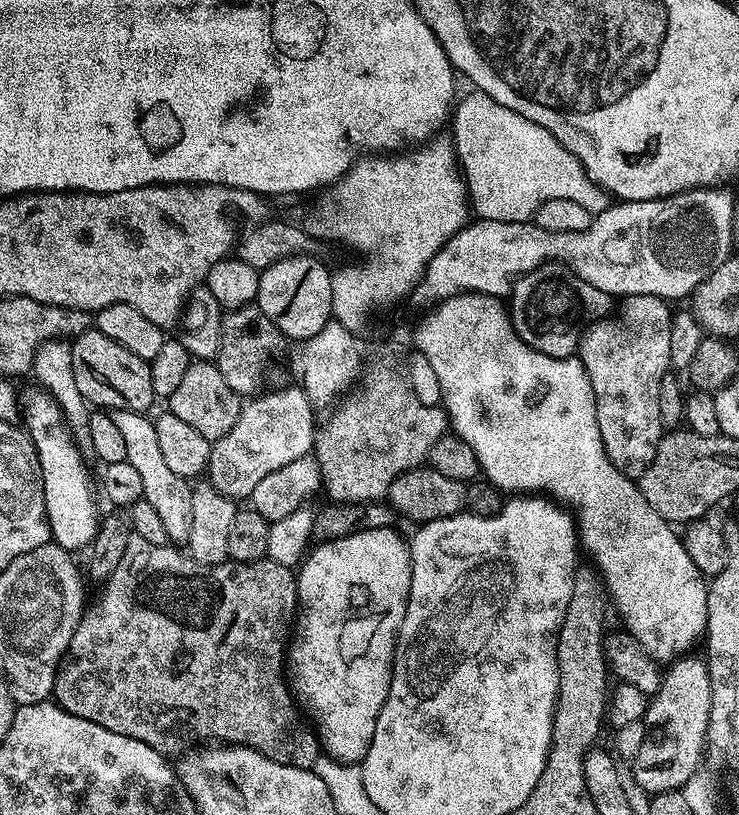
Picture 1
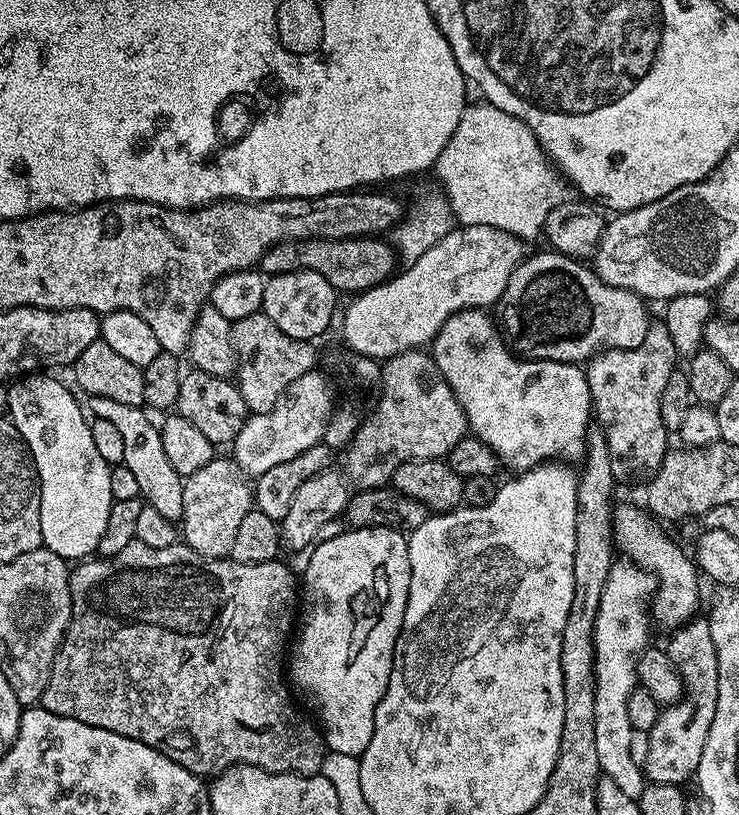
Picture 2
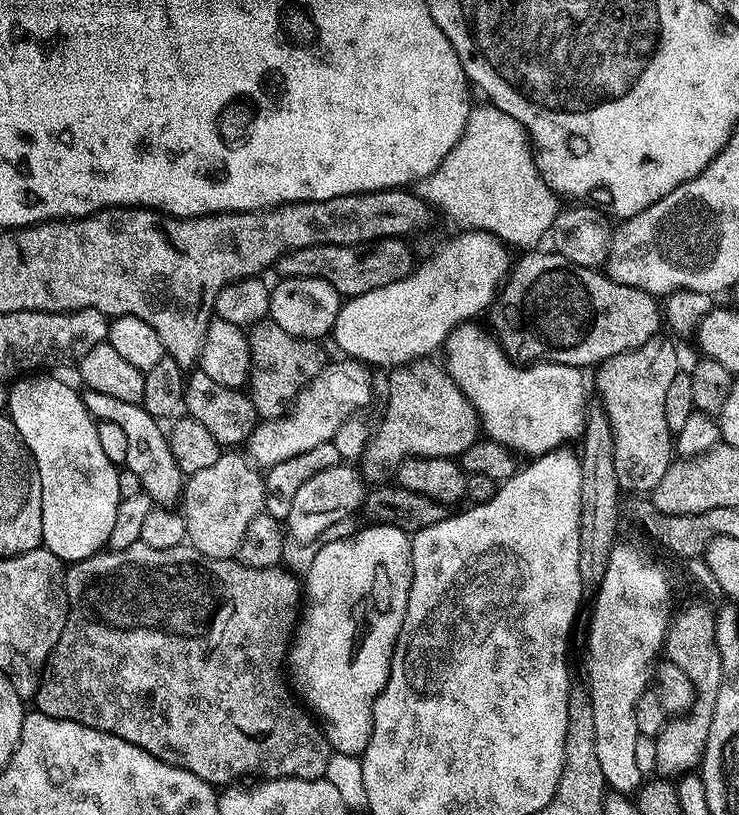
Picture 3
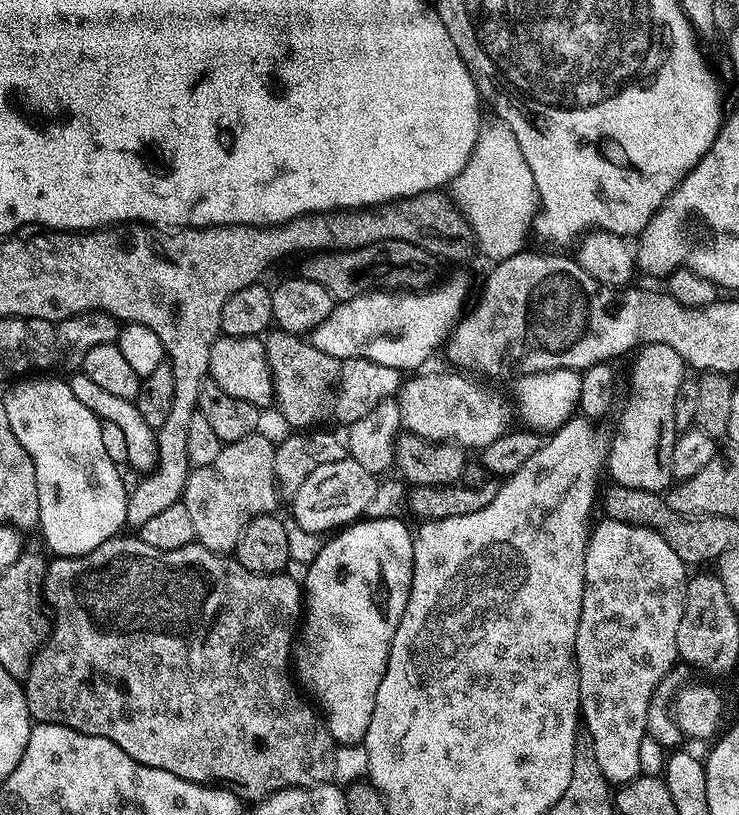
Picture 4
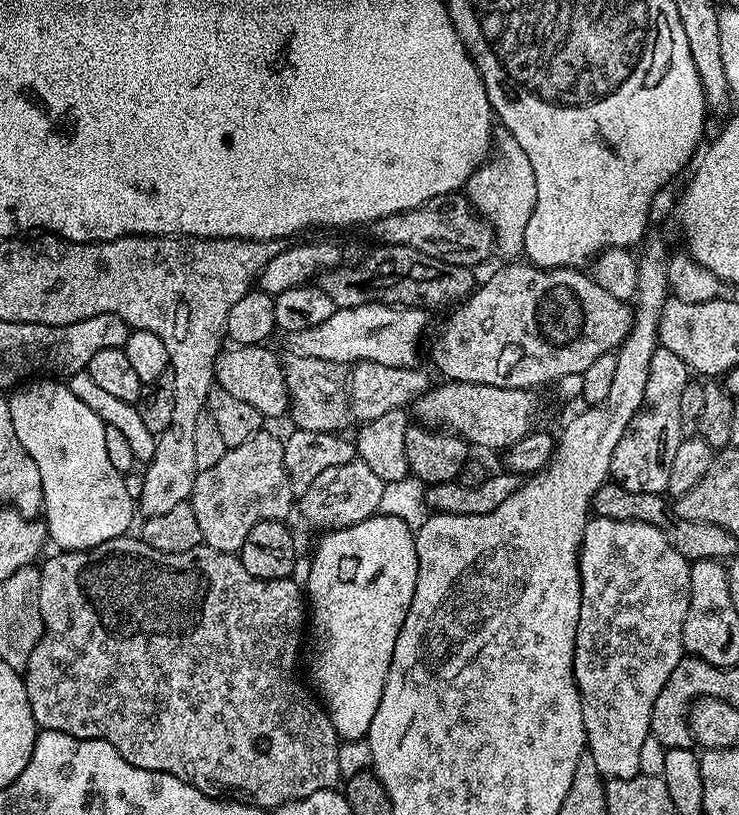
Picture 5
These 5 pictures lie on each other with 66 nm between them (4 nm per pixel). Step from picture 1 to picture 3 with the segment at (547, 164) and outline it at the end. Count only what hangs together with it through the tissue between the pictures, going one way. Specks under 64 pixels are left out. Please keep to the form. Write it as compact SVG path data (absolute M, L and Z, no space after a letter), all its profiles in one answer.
M489 104L473 107L468 114L467 124L464 127L462 138L460 138L459 142L452 148L450 154L443 160L438 170L432 171L426 178L416 181L412 186L412 191L416 197L422 198L423 201L436 207L439 211L440 209L444 211L446 215L460 224L459 227L471 231L487 232L509 247L514 248L514 246L516 246L518 248L524 248L520 250L528 250L537 247L539 245L537 243L544 236L545 238L547 237L550 225L556 220L556 213L558 211L558 205L556 205L556 203L558 203L558 198L549 185L540 177L540 169L536 165L532 144L524 127L521 126L517 119L511 118L510 114L506 114L505 111L498 110L497 107Z

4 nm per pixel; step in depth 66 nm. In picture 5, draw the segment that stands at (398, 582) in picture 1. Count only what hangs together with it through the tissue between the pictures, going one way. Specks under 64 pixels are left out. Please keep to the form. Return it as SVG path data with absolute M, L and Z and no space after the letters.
M375 515L368 520L352 524L348 528L338 528L329 531L320 540L320 545L311 553L312 569L308 572L308 588L306 584L306 600L310 605L310 632L312 628L312 657L308 660L308 668L316 672L312 680L318 687L324 688L318 692L336 735L341 741L365 739L370 730L370 722L374 722L374 710L378 710L378 702L382 698L382 690L386 686L386 678L390 674L390 662L394 658L394 642L398 642L398 630L402 630L402 622L406 622L406 614L410 610L410 602L414 598L416 577L414 561L416 558L416 537L414 532L398 517Z

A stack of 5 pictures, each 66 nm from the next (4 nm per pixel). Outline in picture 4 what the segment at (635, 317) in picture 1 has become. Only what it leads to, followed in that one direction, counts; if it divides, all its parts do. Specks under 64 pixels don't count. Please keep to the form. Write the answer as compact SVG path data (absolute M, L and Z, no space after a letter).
M665 344L643 345L635 356L632 389L612 436L612 449L606 452L606 472L622 486L664 494L674 484L672 459L678 435L674 426L674 398L678 394L678 386L682 386L686 379L686 365L678 350Z

